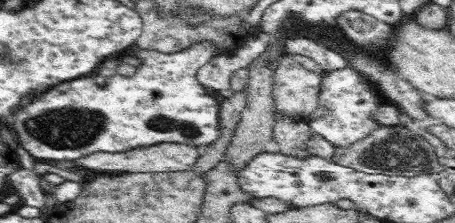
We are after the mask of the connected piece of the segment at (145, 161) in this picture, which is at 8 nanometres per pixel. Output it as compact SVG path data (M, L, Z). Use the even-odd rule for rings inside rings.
M159 143L154 146L144 147L143 149L130 150L127 153L94 153L86 155L76 160L77 165L86 169L98 171L117 171L118 173L175 173L175 171L188 171L196 165L199 159L200 149L182 146L174 143Z

